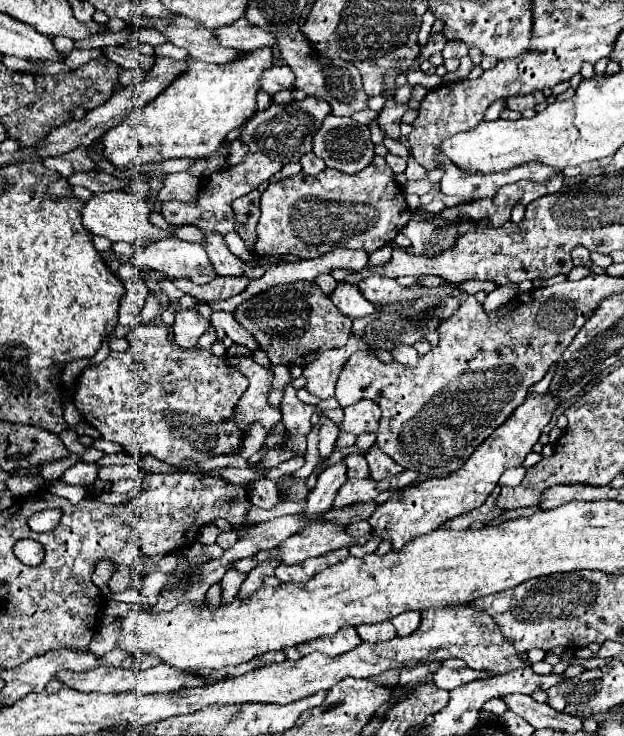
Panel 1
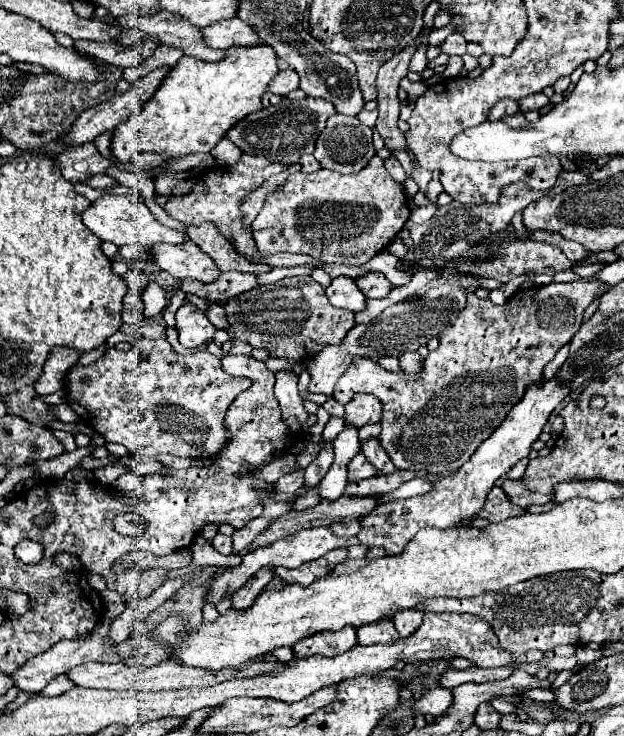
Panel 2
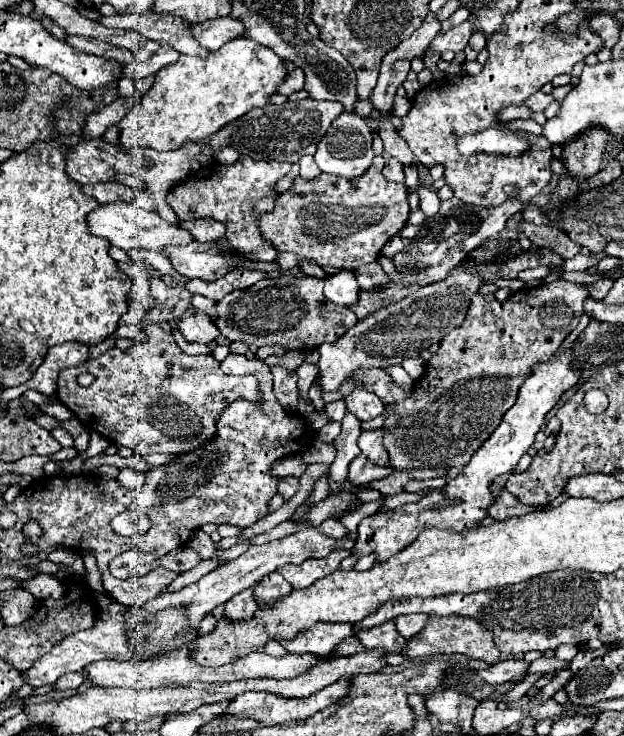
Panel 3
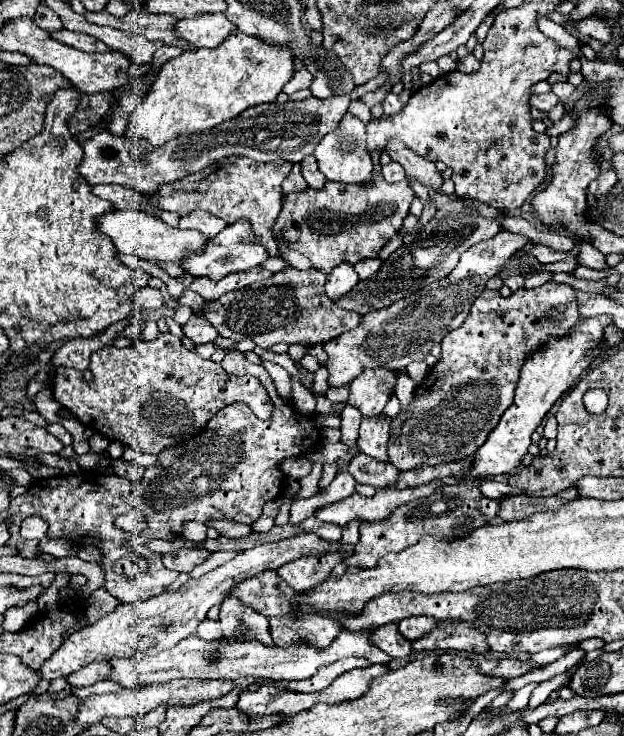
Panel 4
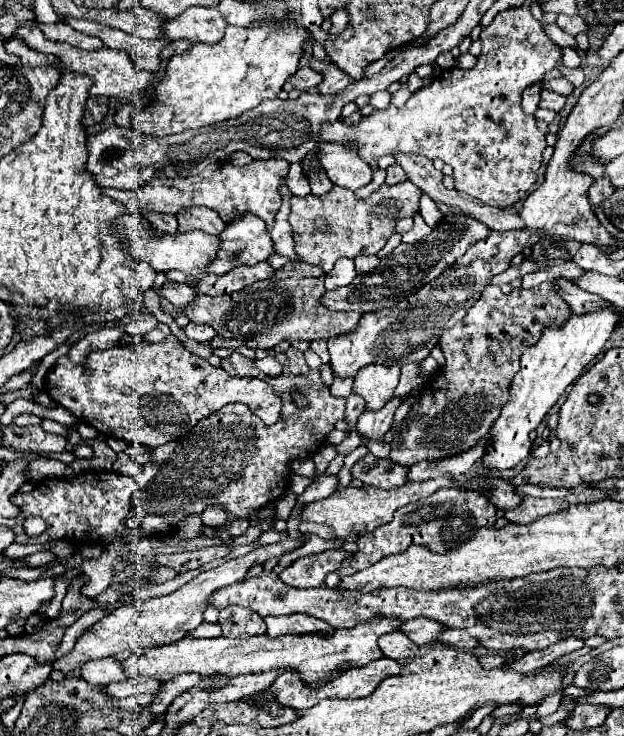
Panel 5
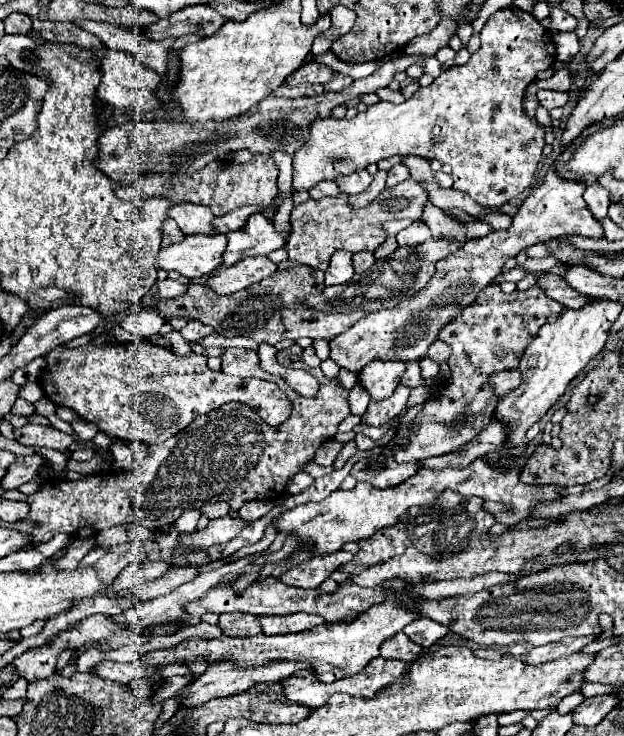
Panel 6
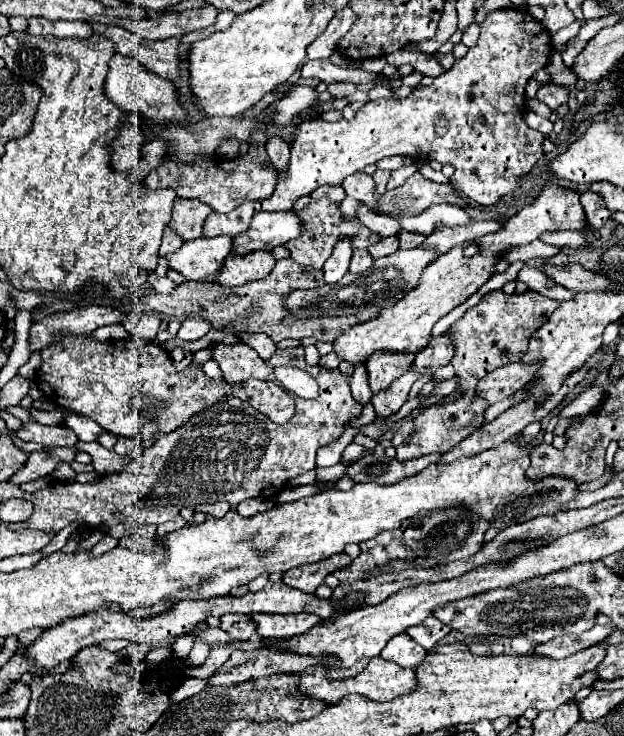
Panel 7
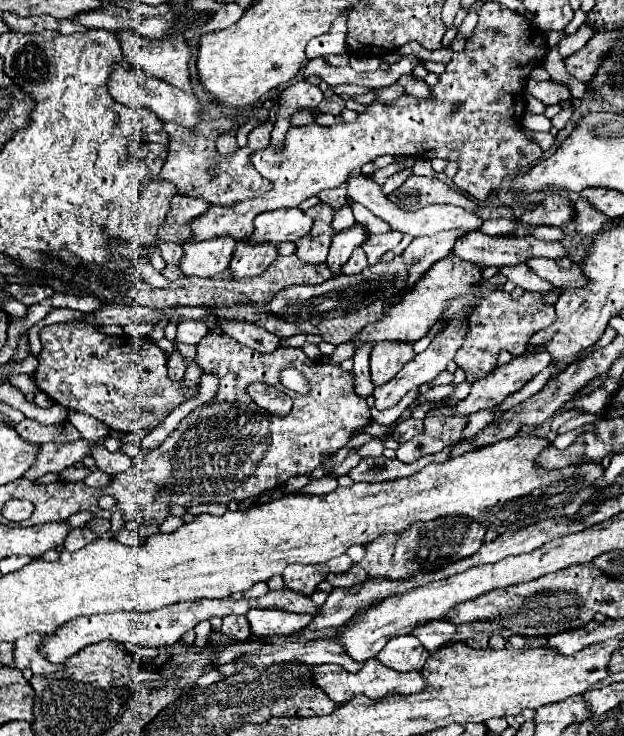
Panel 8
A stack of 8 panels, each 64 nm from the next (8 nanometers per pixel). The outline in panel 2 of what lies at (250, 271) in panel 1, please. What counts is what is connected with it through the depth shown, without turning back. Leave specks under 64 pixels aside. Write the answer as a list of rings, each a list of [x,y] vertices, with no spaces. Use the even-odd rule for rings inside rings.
[[[202,224],[200,228],[190,226],[188,236],[192,242],[196,242],[200,246],[202,252],[206,252],[218,266],[220,272],[230,272],[230,270],[238,270],[238,272],[252,272],[252,274],[262,274],[268,272],[270,266],[268,264],[252,264],[246,258],[242,258],[228,240],[224,240],[224,236],[220,234],[220,230],[214,224]]]

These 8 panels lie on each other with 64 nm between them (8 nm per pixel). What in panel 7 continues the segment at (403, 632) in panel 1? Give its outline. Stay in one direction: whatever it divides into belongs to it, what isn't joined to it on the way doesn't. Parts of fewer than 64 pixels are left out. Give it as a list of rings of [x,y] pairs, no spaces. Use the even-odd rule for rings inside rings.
[[[428,616],[424,622],[406,630],[406,634],[410,638],[414,638],[418,644],[422,644],[426,650],[432,648],[438,640],[442,640],[448,632],[450,632],[450,628],[440,624],[440,620],[436,620],[434,616]]]

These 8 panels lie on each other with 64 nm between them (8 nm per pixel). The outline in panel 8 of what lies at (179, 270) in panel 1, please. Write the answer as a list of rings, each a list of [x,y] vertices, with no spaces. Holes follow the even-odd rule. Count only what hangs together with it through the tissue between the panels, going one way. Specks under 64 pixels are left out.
[[[280,208],[276,212],[264,212],[254,220],[254,232],[246,238],[248,244],[280,244],[296,242],[306,236],[312,228],[312,218],[308,218],[300,208]]]

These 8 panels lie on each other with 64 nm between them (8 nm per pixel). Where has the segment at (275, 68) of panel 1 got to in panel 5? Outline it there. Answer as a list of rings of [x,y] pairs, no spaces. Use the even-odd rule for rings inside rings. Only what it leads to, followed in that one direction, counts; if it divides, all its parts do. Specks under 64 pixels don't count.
[[[304,66],[284,84],[284,90],[286,92],[290,92],[290,90],[308,90],[316,84],[320,84],[320,74],[314,72],[310,66]]]

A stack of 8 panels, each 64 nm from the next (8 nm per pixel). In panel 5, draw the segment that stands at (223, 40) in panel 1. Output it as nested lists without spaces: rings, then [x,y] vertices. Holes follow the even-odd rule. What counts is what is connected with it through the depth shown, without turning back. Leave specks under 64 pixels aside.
[[[188,8],[184,16],[164,24],[166,40],[188,40],[192,44],[218,44],[228,22],[216,8]]]

